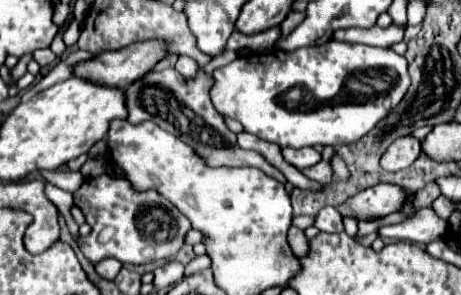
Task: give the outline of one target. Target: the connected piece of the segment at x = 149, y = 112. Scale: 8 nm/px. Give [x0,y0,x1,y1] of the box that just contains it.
[125,67,287,183]

